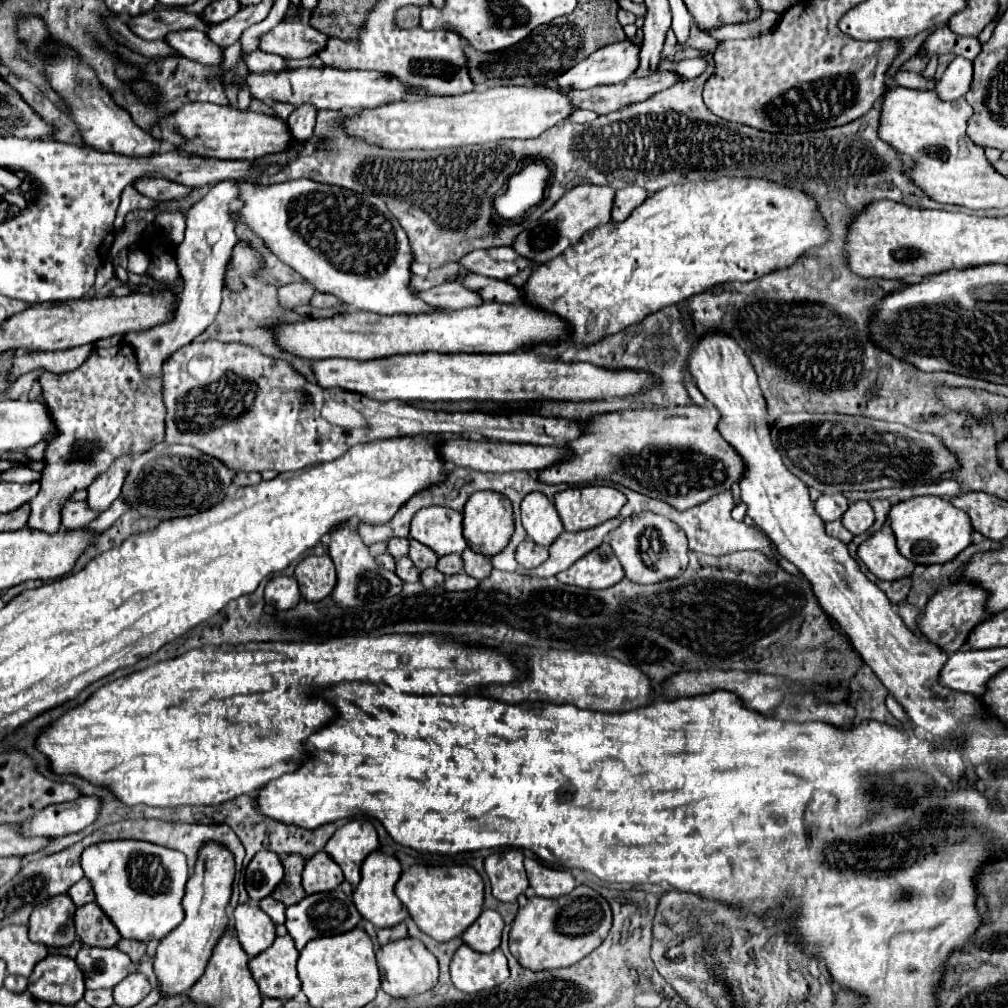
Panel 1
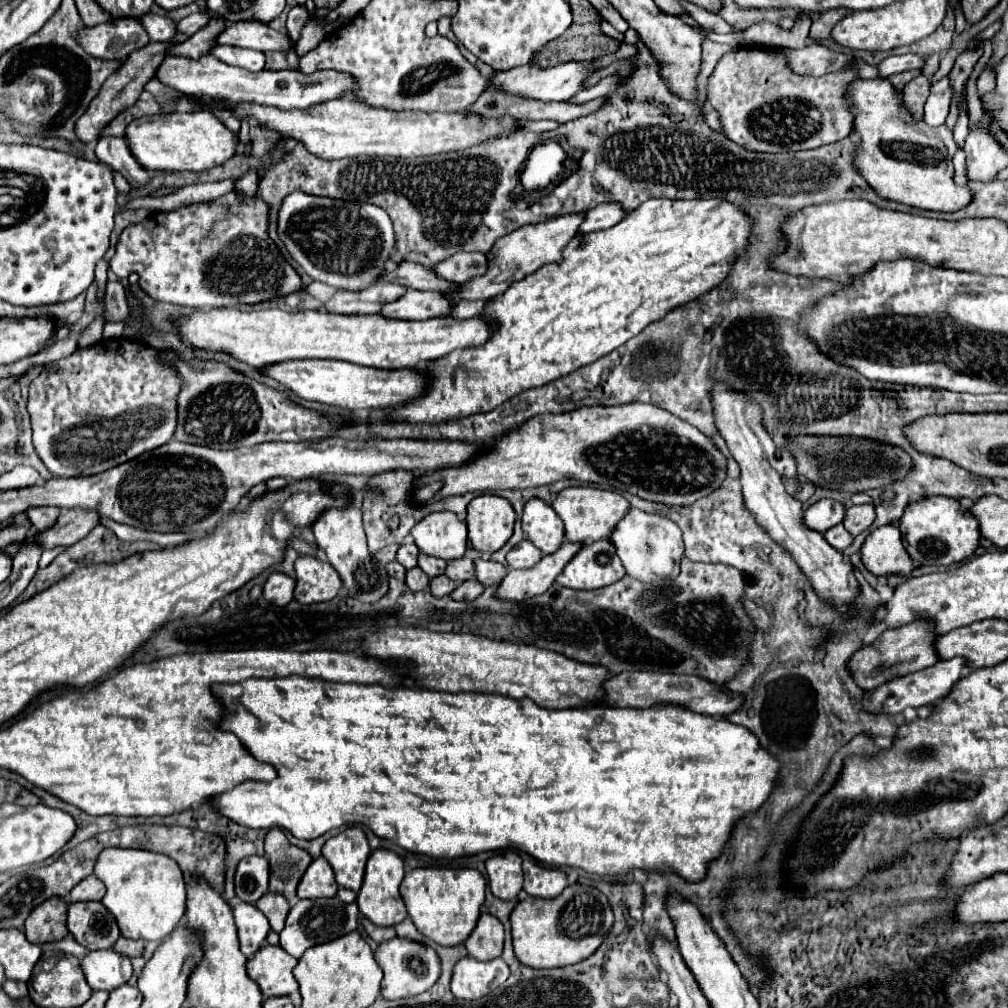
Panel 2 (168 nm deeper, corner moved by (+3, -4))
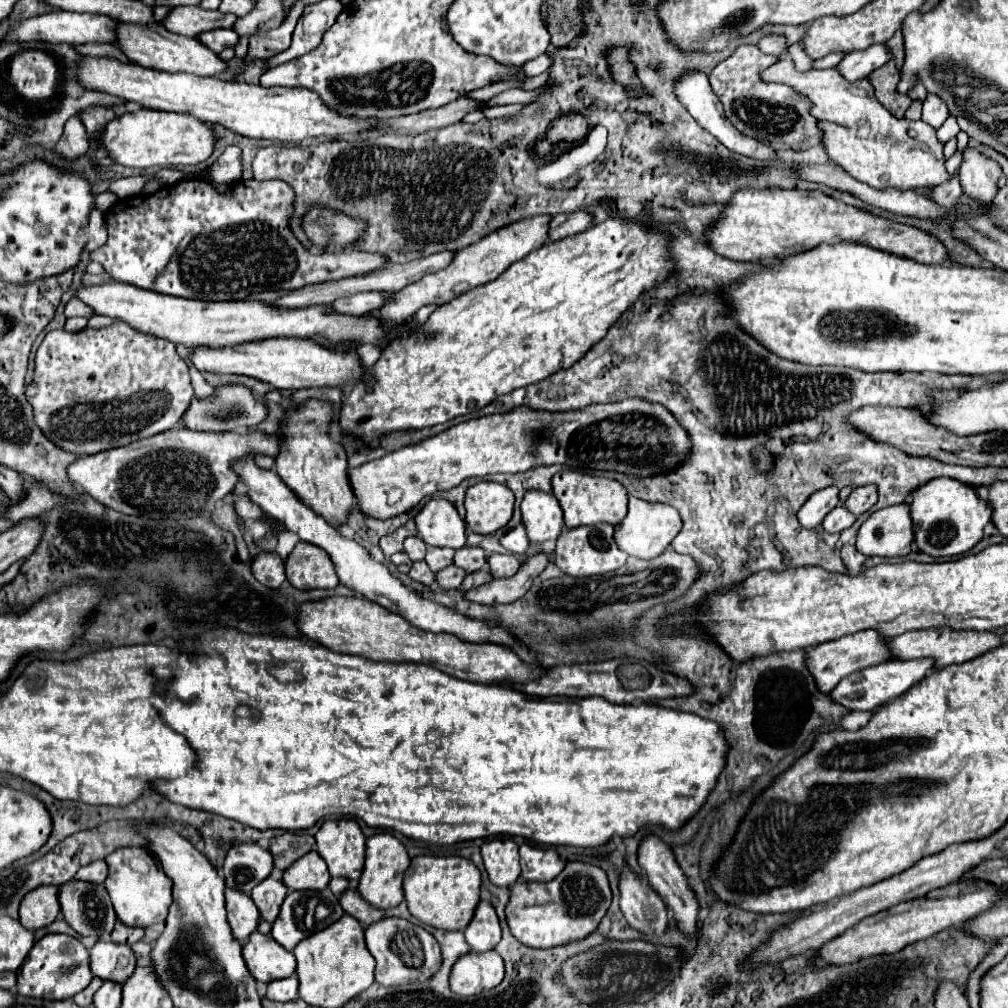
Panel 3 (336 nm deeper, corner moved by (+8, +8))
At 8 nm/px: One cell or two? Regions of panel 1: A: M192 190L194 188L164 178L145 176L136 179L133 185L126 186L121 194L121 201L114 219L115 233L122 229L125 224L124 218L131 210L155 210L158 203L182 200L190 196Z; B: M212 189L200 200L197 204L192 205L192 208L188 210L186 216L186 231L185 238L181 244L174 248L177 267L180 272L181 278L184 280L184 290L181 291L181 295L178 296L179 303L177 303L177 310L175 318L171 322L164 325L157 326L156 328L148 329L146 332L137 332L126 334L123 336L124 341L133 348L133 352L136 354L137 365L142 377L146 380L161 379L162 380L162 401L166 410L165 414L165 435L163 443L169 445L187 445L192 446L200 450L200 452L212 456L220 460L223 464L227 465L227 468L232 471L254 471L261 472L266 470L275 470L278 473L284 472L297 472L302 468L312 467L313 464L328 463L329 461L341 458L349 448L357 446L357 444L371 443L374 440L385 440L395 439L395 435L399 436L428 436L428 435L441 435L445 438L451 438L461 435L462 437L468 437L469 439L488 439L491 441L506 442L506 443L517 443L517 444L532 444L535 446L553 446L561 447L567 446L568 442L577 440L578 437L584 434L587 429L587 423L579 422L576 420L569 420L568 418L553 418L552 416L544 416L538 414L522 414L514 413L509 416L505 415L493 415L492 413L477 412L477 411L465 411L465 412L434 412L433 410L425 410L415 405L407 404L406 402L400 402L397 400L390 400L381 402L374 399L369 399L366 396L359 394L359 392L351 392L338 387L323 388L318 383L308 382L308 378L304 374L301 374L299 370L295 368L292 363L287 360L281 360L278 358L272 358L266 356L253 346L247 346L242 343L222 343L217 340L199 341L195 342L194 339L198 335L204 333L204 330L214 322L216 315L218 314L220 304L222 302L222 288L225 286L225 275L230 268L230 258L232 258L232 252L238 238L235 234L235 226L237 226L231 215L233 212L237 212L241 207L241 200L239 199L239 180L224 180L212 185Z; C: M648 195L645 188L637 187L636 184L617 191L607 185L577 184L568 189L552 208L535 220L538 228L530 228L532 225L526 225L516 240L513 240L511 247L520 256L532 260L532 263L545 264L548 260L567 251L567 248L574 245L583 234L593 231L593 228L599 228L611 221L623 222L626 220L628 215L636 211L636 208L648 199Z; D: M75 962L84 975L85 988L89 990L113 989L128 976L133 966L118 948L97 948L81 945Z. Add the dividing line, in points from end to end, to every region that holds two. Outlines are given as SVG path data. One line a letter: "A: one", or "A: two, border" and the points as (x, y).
A: two, border (133, 185), (143, 195), (147, 195), (159, 202)
B: two, border (193, 341), (176, 349), (163, 362), (161, 378)
C: two, border (616, 191), (611, 207), (611, 220)
D: one

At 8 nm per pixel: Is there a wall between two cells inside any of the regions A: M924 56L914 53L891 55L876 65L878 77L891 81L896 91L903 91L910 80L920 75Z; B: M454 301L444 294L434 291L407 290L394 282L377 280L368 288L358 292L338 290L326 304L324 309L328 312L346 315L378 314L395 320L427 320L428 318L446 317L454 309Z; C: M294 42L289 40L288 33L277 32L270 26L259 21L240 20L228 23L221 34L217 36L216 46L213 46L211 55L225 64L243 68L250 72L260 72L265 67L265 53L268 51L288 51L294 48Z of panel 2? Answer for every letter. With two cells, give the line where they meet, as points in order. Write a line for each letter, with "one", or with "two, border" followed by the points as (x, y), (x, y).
A: two, border (919, 70), (913, 68), (900, 71), (893, 73), (887, 78)
B: two, border (407, 291), (388, 301), (377, 312)
C: two, border (216, 45), (237, 45), (239, 47), (256, 49), (263, 53)

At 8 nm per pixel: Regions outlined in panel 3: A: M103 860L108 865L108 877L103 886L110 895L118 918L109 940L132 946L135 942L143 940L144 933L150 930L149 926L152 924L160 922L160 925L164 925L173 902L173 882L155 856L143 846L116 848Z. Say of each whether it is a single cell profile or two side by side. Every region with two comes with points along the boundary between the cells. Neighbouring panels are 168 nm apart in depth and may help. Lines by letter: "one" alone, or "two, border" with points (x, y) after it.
A: two, border (118, 921), (122, 921), (130, 926), (143, 927), (146, 930)

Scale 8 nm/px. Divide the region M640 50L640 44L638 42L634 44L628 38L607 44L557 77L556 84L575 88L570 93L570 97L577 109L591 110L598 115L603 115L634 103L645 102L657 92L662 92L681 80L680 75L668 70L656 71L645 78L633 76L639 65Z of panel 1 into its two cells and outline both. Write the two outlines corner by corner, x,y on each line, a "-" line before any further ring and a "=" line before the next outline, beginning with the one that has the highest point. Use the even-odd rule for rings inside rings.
628,38
607,44
557,77
556,84
585,90
598,85
620,83
637,69
640,50
640,44
634,44
=
656,71
645,78
632,75
617,84
598,85
585,90
574,89
570,97
577,109
591,110
603,115
634,103
645,102
680,80
680,75
674,72

